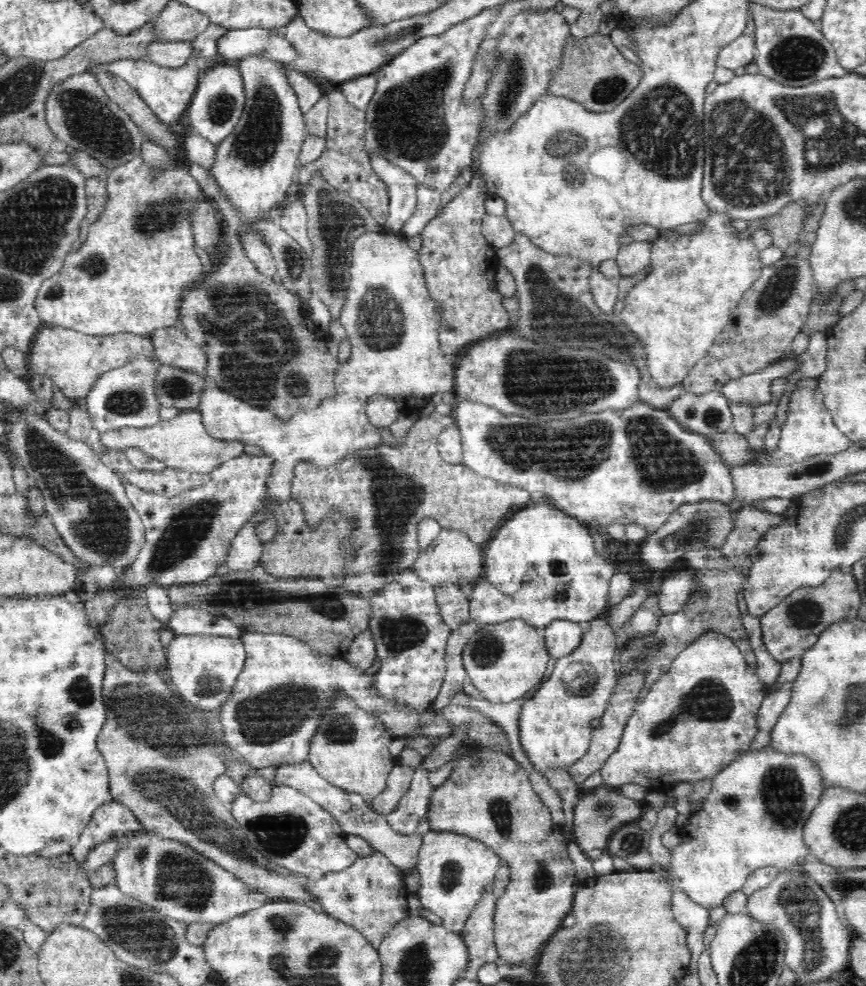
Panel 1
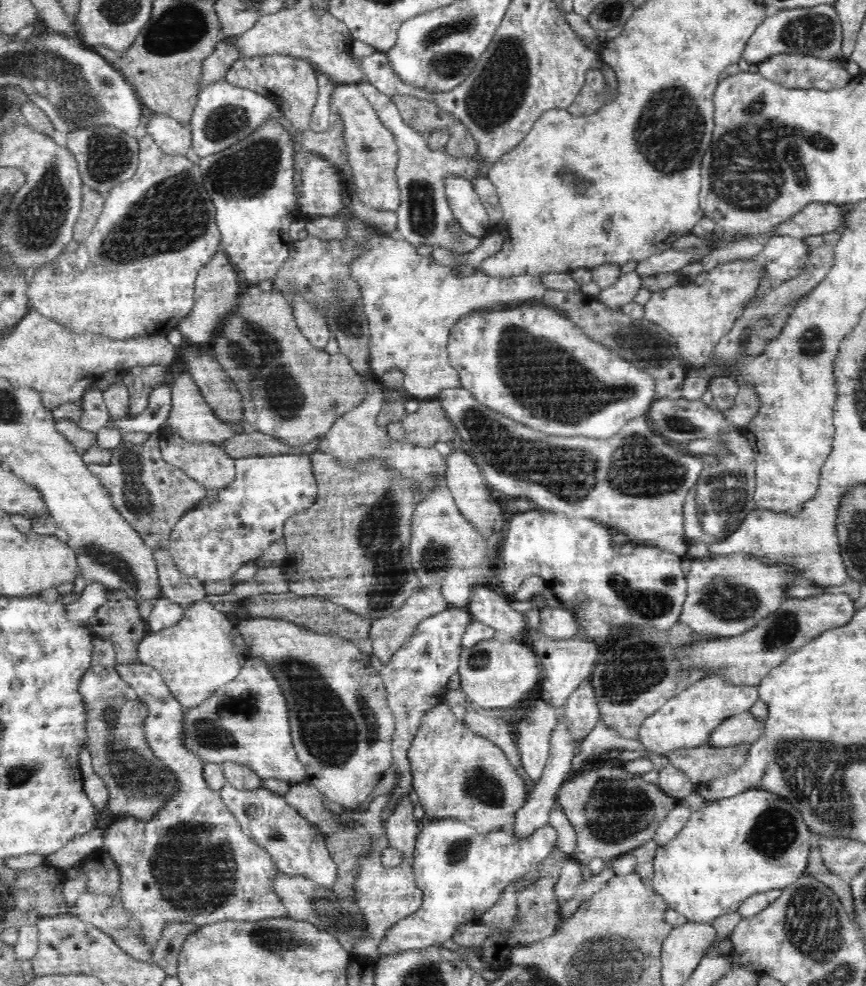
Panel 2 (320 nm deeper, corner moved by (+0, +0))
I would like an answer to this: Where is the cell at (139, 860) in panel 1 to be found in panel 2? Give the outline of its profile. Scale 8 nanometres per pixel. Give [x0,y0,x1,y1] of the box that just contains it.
[101,662,288,950]

